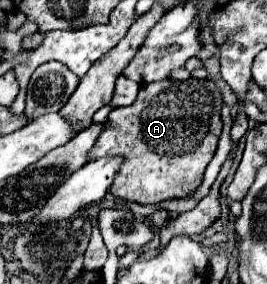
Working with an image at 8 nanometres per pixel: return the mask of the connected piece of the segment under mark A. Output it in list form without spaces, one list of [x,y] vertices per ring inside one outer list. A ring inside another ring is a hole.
[[[193,77],[185,81],[153,81],[139,89],[139,95],[133,105],[117,107],[109,113],[103,125],[103,133],[93,145],[87,163],[101,157],[123,157],[121,169],[115,173],[115,179],[109,187],[109,193],[113,197],[135,201],[141,205],[157,205],[171,199],[183,199],[201,185],[203,173],[215,155],[221,127],[221,93],[213,81]]]

